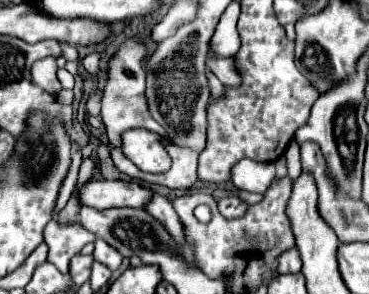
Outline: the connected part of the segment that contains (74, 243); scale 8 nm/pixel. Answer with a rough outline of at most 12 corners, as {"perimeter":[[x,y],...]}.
{"perimeter":[[78,221],[44,229],[48,261],[60,273],[86,243],[96,239]]}

